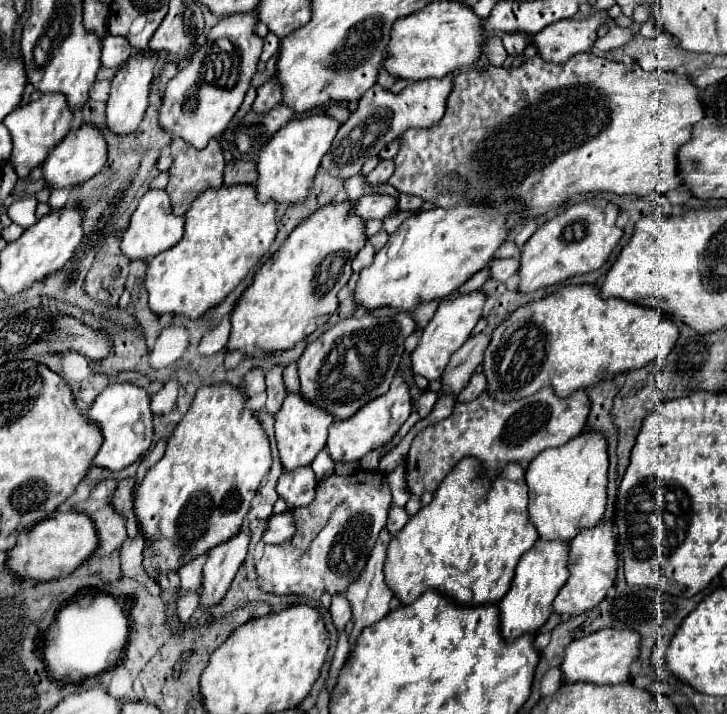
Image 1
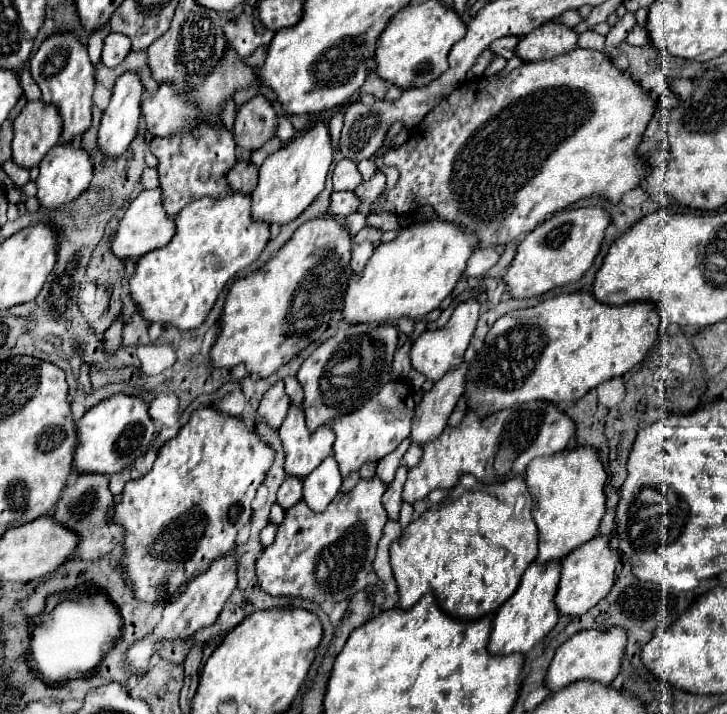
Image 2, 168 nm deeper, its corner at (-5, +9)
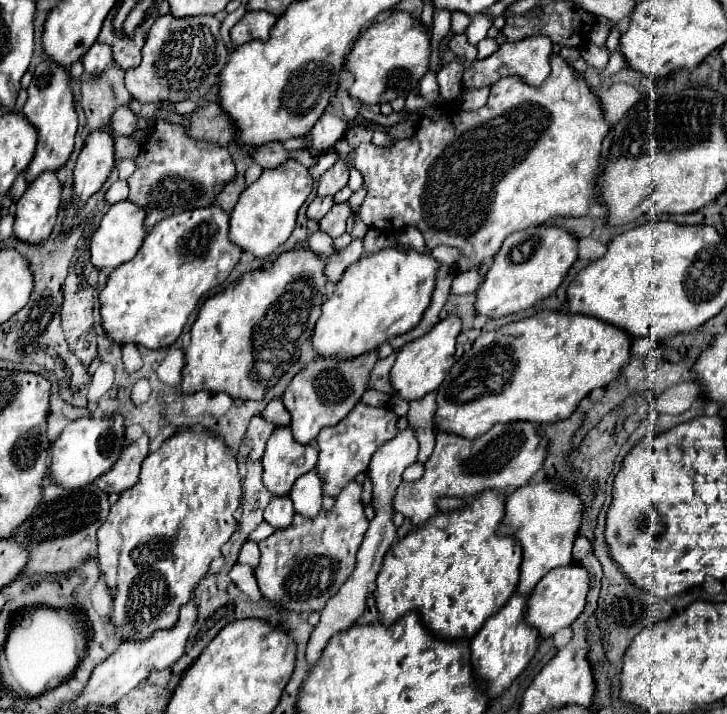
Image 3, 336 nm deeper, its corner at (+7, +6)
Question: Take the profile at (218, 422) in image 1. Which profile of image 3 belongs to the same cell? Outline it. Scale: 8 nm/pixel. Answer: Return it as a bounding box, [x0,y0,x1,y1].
[98,430,242,638]

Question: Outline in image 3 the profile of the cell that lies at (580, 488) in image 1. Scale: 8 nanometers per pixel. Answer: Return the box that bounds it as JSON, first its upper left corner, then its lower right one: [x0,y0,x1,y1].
[500,478,584,594]

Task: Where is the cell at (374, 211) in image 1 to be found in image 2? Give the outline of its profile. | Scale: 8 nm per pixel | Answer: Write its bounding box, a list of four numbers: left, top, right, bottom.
[328,191,360,217]

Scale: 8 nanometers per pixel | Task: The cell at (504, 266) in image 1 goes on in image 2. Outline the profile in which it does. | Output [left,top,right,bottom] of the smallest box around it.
[466,247,500,277]

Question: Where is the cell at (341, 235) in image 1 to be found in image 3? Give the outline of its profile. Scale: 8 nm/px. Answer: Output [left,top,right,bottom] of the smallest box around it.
[182,246,326,400]

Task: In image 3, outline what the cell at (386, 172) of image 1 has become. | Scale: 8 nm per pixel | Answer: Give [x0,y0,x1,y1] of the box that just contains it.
[320,202,352,238]

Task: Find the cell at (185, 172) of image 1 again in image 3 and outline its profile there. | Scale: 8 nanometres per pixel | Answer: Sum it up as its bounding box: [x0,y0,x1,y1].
[128,120,236,230]

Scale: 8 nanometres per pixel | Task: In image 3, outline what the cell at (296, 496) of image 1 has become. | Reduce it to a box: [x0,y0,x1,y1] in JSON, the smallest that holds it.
[264,496,294,528]

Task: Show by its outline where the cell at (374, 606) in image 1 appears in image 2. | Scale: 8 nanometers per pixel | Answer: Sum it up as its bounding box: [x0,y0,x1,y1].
[382,465,408,521]

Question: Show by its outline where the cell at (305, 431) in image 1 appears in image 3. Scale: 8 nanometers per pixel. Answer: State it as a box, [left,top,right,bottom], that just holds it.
[262,426,318,496]

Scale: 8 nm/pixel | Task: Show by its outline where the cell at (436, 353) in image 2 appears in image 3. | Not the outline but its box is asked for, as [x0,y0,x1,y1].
[390,314,462,400]

